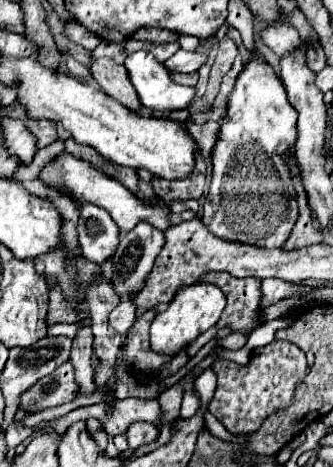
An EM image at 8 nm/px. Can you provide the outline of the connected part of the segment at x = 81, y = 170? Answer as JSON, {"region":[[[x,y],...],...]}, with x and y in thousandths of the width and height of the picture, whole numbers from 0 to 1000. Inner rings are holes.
{"region":[[[183,328],[159,345],[147,345],[129,358],[129,366],[117,370],[117,383],[129,388],[129,396],[159,400],[159,405],[207,418],[231,435],[231,443],[243,443],[255,435],[279,435],[291,443],[309,443],[315,452],[327,452],[327,460],[339,465],[339,473],[351,478],[363,499],[387,499],[423,473],[471,486],[477,495],[495,495],[514,482],[508,478],[514,448],[502,435],[465,435],[465,439],[435,435],[405,413],[393,413],[381,400],[369,400],[357,388],[333,383],[327,375],[315,375],[291,358],[279,358],[267,345],[243,345],[243,340],[219,336],[213,328]]]}

